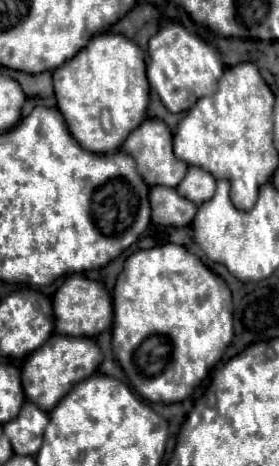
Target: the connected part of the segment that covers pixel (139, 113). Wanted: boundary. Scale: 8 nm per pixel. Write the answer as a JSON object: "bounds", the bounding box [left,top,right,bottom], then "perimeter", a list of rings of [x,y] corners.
{"bounds":[53,34,149,152],"perimeter":[[[123,34],[93,36],[83,50],[79,50],[71,60],[67,60],[67,64],[53,70],[53,86],[57,108],[63,112],[69,132],[89,152],[115,152],[123,144],[127,134],[145,120],[145,110],[149,104],[149,84],[145,76],[143,52],[133,40]]]}

